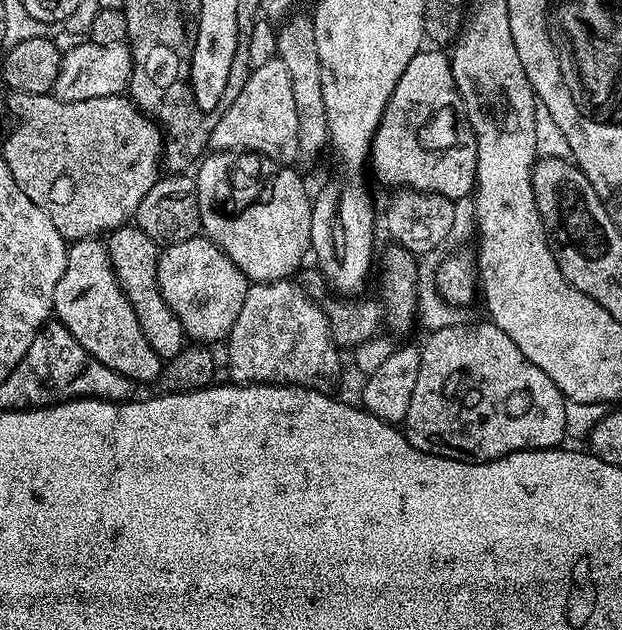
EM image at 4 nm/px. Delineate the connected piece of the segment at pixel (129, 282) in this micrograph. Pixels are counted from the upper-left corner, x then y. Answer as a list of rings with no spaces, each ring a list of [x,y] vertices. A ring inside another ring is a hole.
[[[134,223],[121,225],[107,234],[106,244],[112,270],[120,284],[120,290],[128,297],[128,302],[138,315],[138,323],[142,327],[142,335],[146,335],[146,343],[154,347],[161,362],[167,363],[179,355],[186,347],[186,334],[178,317],[162,299],[162,291],[158,287],[158,263],[160,249],[152,242],[150,235],[142,231]]]

